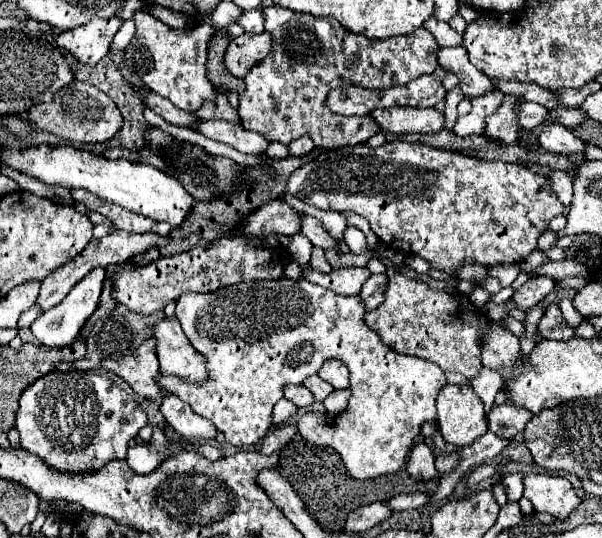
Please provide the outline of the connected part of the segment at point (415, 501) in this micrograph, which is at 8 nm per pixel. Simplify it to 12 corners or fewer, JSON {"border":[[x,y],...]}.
{"border":[[402,493],[389,499],[391,511],[419,509],[429,501],[425,493]]}

